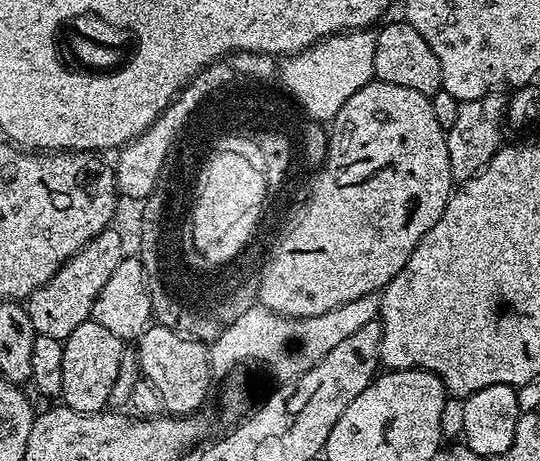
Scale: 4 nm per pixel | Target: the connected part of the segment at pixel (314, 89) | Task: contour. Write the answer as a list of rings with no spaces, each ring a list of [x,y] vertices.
[[[372,29],[342,31],[329,39],[321,39],[314,46],[279,60],[279,82],[310,119],[331,121],[336,118],[338,109],[358,93],[358,89],[373,82],[375,44],[376,31]]]

